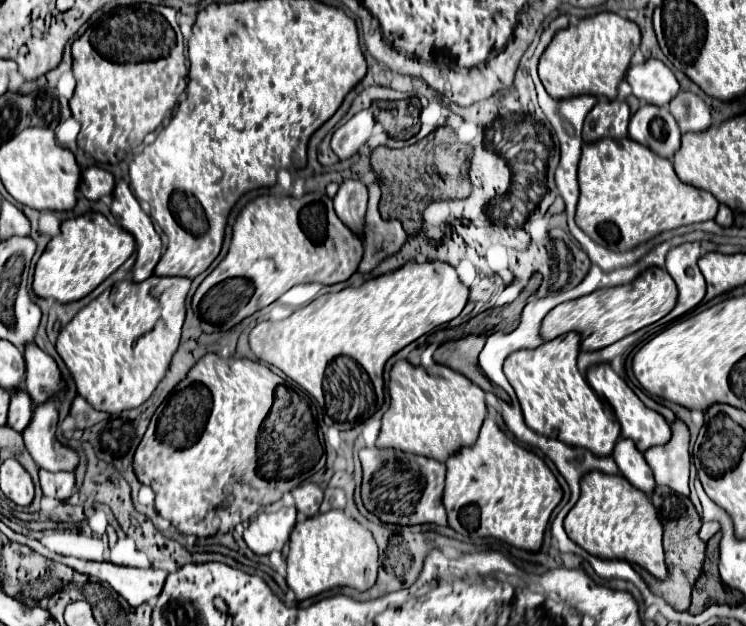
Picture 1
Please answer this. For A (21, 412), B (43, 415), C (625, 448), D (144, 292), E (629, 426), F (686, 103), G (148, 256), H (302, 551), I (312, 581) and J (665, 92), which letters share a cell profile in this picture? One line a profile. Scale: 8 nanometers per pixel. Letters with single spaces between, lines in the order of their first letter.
A
B
C
D
E
F
G
H I
J

